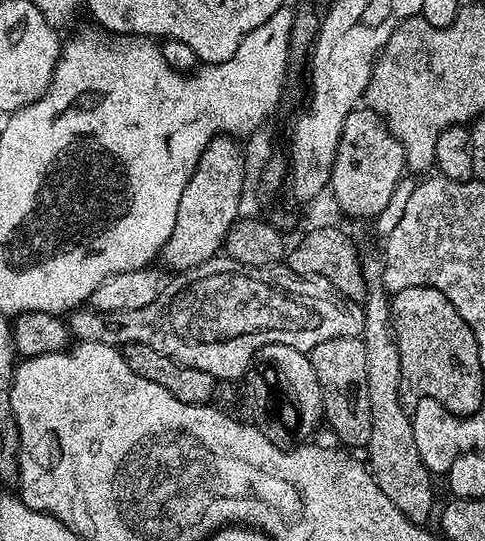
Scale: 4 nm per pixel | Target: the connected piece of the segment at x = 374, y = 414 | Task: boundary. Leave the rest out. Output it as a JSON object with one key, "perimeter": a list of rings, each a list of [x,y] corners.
{"perimeter":[[[378,258],[367,259],[363,264],[363,276],[367,282],[367,298],[363,300],[363,333],[365,357],[369,368],[369,413],[371,432],[365,448],[369,470],[385,497],[396,505],[414,523],[423,525],[429,521],[430,511],[435,504],[433,498],[433,475],[421,461],[413,441],[411,416],[405,410],[399,390],[401,389],[401,357],[395,340],[391,300],[382,284],[382,262]]]}

